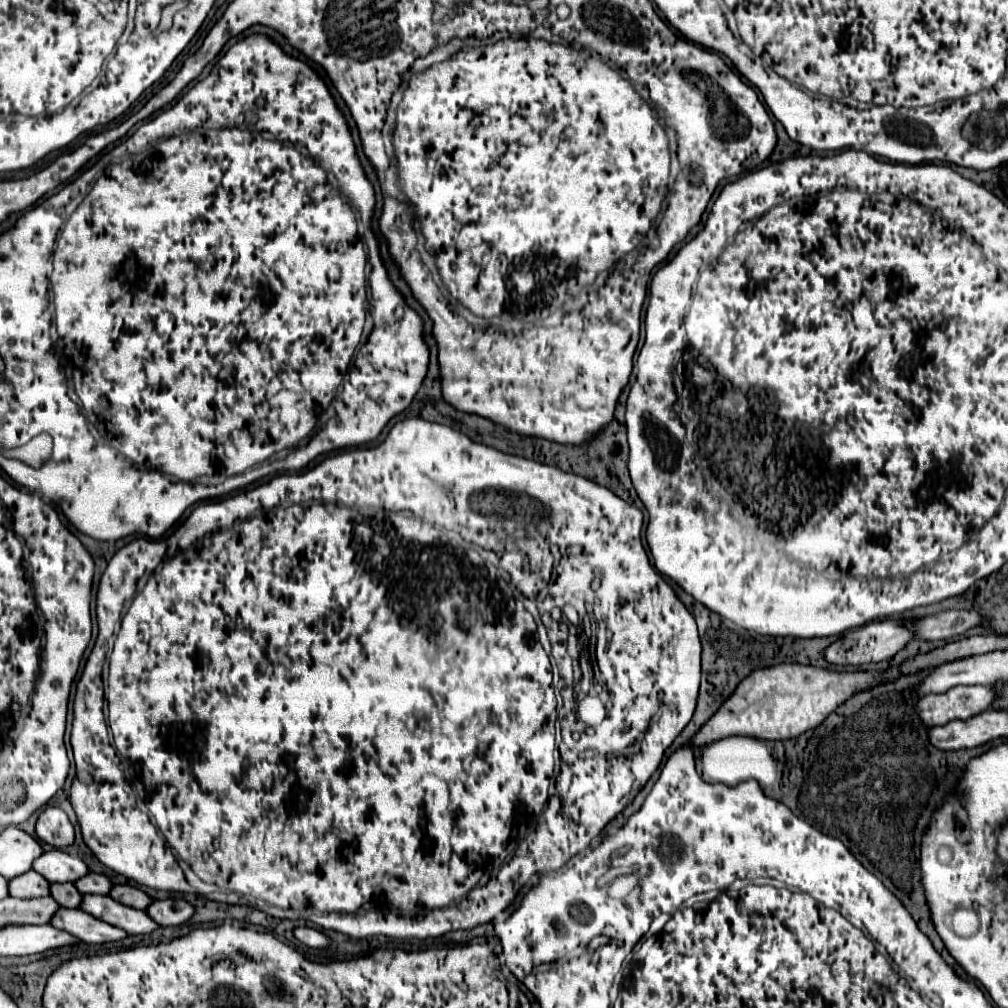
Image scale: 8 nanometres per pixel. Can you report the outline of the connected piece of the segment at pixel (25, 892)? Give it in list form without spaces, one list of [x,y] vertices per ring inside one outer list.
[[[30,870],[22,878],[10,880],[10,896],[16,898],[42,898],[50,896],[50,882],[38,872]]]

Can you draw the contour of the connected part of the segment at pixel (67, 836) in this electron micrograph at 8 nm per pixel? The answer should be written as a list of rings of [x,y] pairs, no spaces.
[[[48,806],[36,822],[36,836],[54,848],[66,848],[74,842],[74,828],[64,810]]]

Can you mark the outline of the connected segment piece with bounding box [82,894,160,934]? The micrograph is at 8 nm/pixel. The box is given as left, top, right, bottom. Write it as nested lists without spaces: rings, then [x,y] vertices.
[[[86,894],[82,900],[82,908],[104,922],[110,922],[112,926],[126,928],[128,934],[150,934],[160,928],[160,924],[154,922],[146,912],[134,910],[130,906],[122,906],[110,896]]]

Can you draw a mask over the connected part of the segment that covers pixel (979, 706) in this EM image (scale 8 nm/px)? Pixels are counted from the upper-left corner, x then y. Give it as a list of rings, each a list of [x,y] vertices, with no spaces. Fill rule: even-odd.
[[[954,686],[944,694],[928,694],[918,706],[916,714],[926,726],[944,726],[952,720],[968,720],[992,706],[996,692],[990,686]]]

